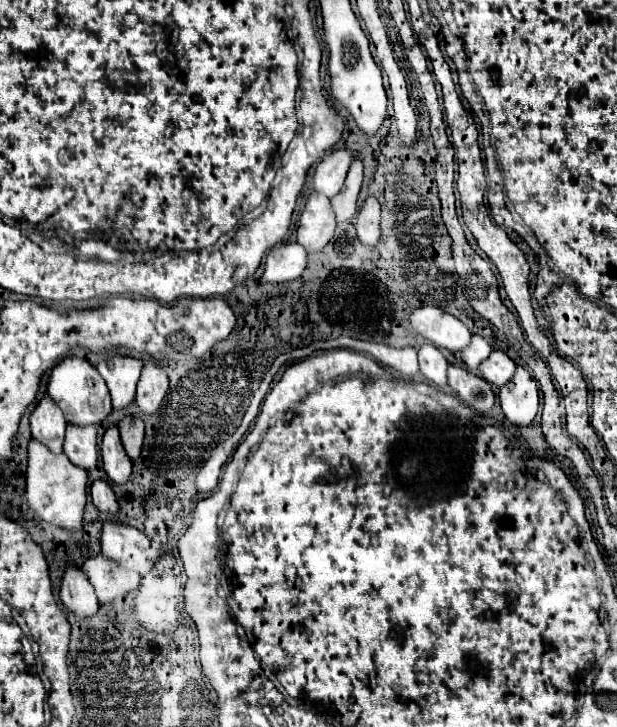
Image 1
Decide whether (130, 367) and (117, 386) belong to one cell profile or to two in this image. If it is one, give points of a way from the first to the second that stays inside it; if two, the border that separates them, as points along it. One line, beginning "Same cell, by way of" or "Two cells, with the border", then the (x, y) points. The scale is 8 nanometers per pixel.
Same cell, by way of (122, 378)

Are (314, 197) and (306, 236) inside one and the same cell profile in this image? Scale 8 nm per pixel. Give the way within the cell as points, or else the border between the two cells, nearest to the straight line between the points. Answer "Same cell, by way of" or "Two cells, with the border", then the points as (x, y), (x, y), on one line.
Same cell, by way of (311, 231)

